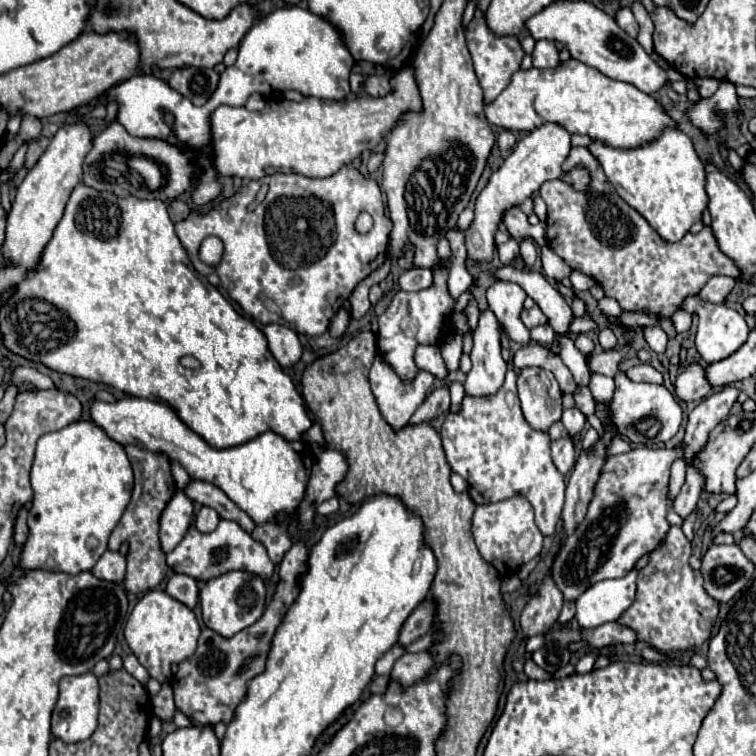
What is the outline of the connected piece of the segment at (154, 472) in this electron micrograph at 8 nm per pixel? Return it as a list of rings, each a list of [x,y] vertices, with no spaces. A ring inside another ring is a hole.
[[[124,446],[130,464],[134,468],[134,490],[132,490],[132,500],[126,508],[126,512],[122,514],[122,518],[116,526],[116,530],[112,532],[108,540],[108,549],[118,551],[124,540],[128,540],[130,550],[128,550],[128,580],[124,578],[124,588],[132,594],[144,594],[152,588],[156,588],[164,576],[166,576],[166,560],[164,560],[164,550],[160,546],[160,538],[158,538],[158,530],[160,530],[160,516],[162,510],[166,508],[166,504],[170,502],[170,498],[176,492],[176,482],[170,474],[170,460],[166,454],[158,454],[158,452],[150,452],[138,446]]]

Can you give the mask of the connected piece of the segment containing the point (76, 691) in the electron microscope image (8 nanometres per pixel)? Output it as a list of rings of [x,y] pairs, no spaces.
[[[92,672],[60,680],[60,696],[52,712],[52,734],[64,742],[88,740],[98,726],[98,678]]]

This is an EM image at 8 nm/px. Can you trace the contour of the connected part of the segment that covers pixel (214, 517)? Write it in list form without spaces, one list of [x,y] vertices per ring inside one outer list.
[[[204,506],[204,508],[196,514],[196,518],[194,518],[194,526],[196,526],[200,532],[212,532],[212,530],[218,526],[218,522],[220,522],[218,512],[216,512],[214,508],[208,508],[208,506]]]

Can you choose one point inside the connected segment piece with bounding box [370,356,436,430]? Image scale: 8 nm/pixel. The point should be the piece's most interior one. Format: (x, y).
(397, 400)

